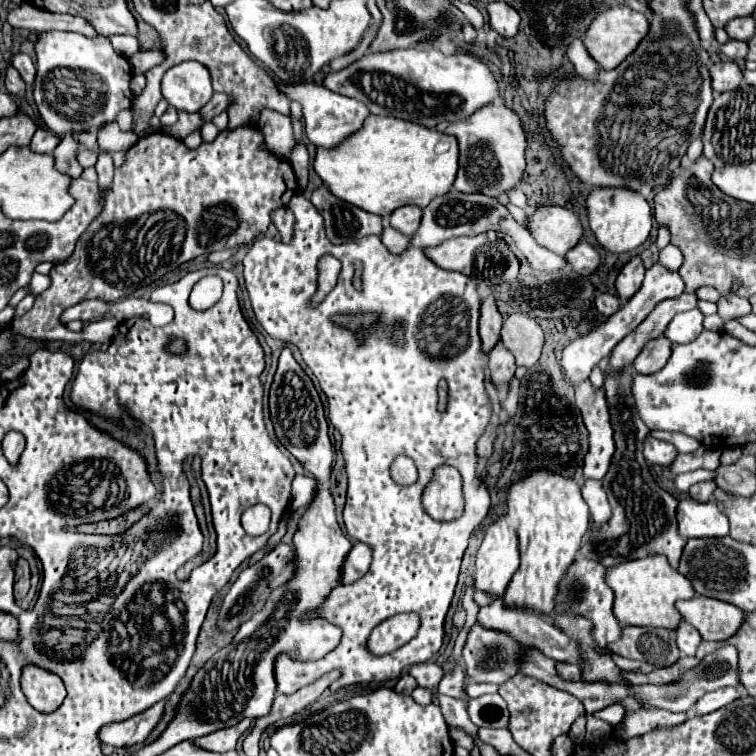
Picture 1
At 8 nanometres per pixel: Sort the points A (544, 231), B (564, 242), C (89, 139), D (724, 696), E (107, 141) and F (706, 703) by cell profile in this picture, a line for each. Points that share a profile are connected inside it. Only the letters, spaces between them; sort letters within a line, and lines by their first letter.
A B
C
D F
E

